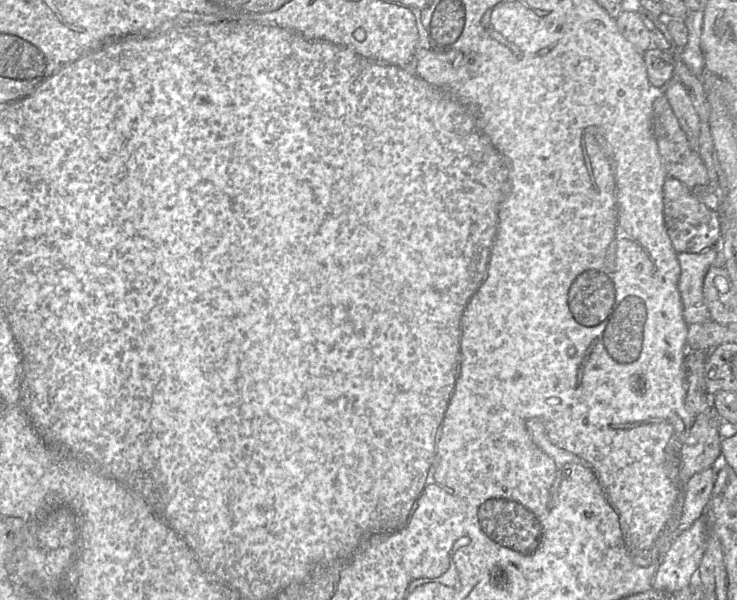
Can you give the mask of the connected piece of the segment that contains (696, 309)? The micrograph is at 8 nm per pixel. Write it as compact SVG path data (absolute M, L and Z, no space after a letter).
M717 246L700 253L681 252L676 255L681 269L678 290L683 304L684 320L688 325L712 320L702 288L709 268L720 263Z

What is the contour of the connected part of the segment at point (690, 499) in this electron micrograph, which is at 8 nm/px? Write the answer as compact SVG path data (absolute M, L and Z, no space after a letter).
M714 467L700 471L686 484L680 532L687 530L709 507L712 490L716 481Z

